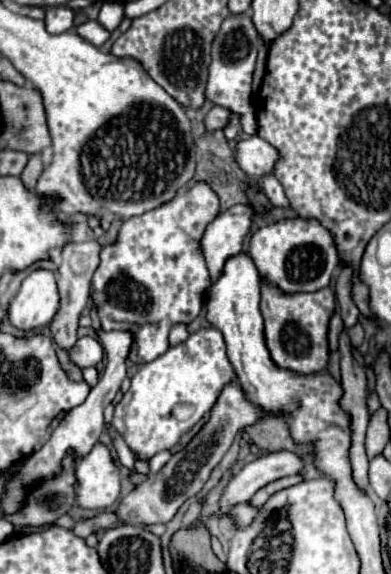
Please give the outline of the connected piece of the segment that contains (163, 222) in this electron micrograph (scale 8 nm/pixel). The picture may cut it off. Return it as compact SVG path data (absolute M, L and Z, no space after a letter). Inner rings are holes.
M198 182L188 192L176 194L168 204L162 204L152 212L144 212L140 216L124 220L118 240L102 248L100 266L94 274L90 296L100 314L102 330L134 332L134 344L138 346L140 362L152 362L158 356L162 356L170 348L168 344L170 328L178 322L190 324L198 316L204 302L202 298L210 288L210 276L204 264L204 256L200 252L200 236L216 216L218 216L218 196L204 182Z

